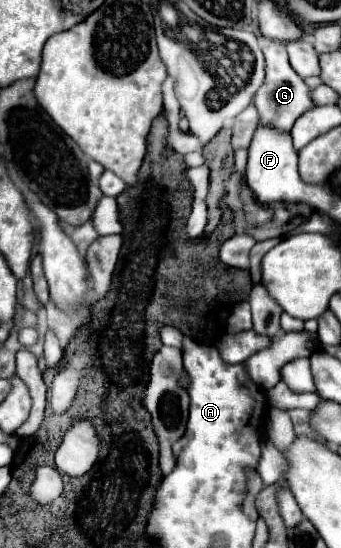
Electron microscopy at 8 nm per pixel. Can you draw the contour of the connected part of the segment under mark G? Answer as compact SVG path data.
M268 40L264 44L264 48L262 48L262 52L266 56L266 80L264 80L264 84L260 86L260 90L254 96L254 104L258 108L260 122L266 124L266 126L290 130L294 126L296 118L314 106L312 100L310 100L310 88L292 70L292 66L288 62L288 54L286 54L286 46L284 44Z

